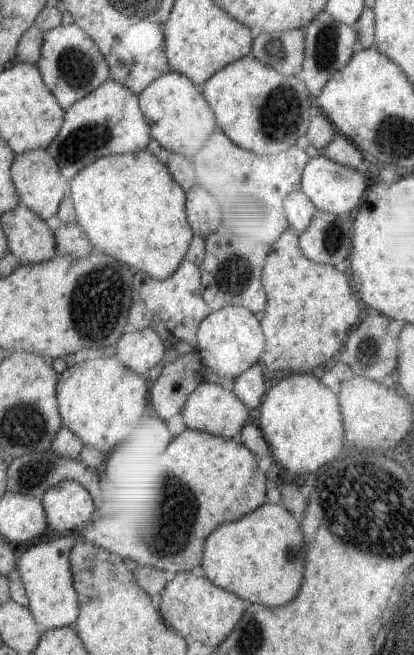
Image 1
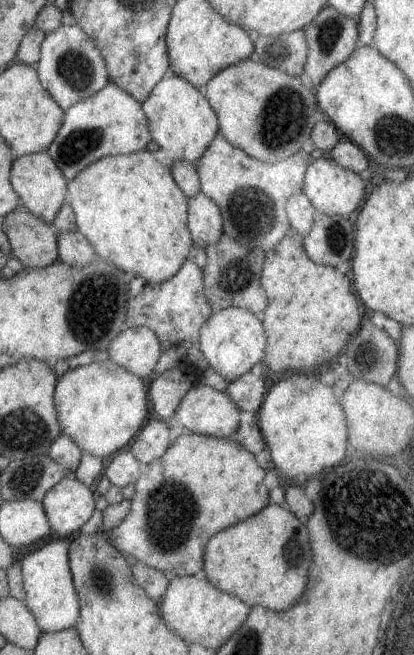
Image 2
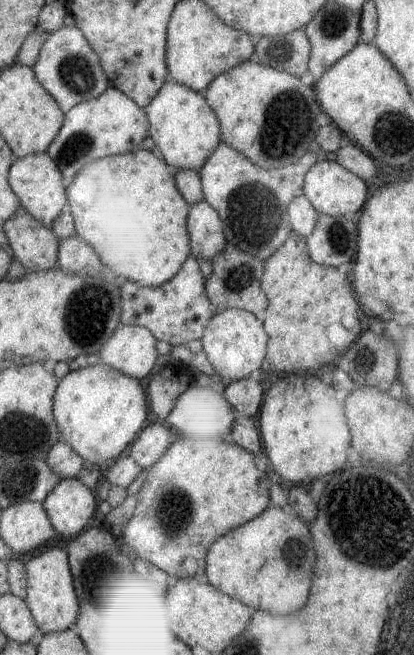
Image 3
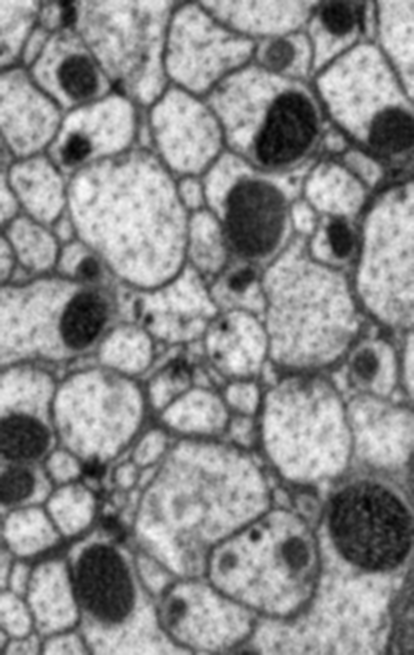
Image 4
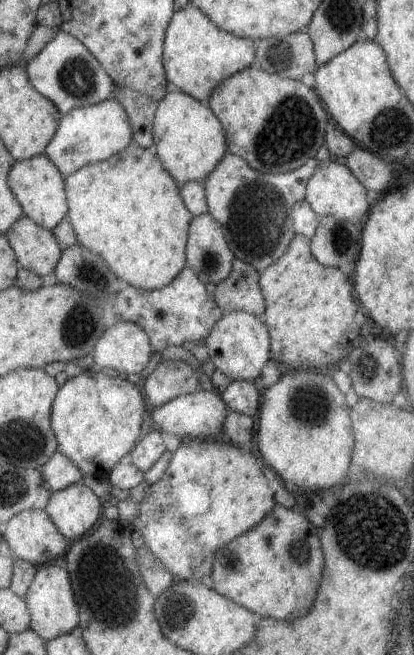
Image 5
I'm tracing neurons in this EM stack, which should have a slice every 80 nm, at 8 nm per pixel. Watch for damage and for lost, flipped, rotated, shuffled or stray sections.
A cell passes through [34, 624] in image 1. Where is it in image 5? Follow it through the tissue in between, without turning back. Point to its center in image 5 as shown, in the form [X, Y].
[11, 610]

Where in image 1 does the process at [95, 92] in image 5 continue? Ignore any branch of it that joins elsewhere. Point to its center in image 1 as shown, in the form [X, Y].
[72, 65]

